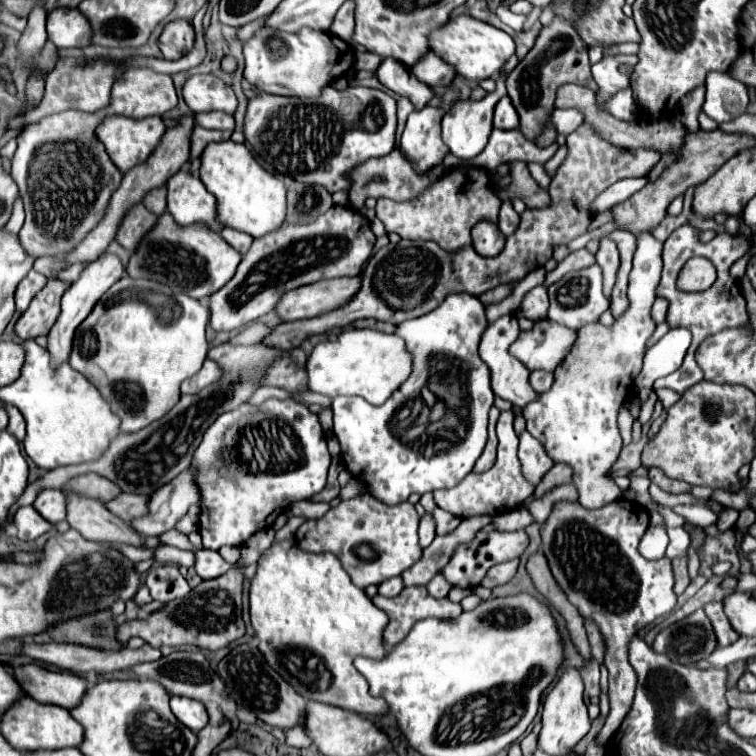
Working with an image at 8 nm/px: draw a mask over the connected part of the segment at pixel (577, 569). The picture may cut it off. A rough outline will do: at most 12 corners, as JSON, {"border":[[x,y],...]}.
{"border":[[553,505],[555,581],[607,643],[611,709],[633,703],[629,639],[677,603],[671,559],[637,551],[649,511]]}

